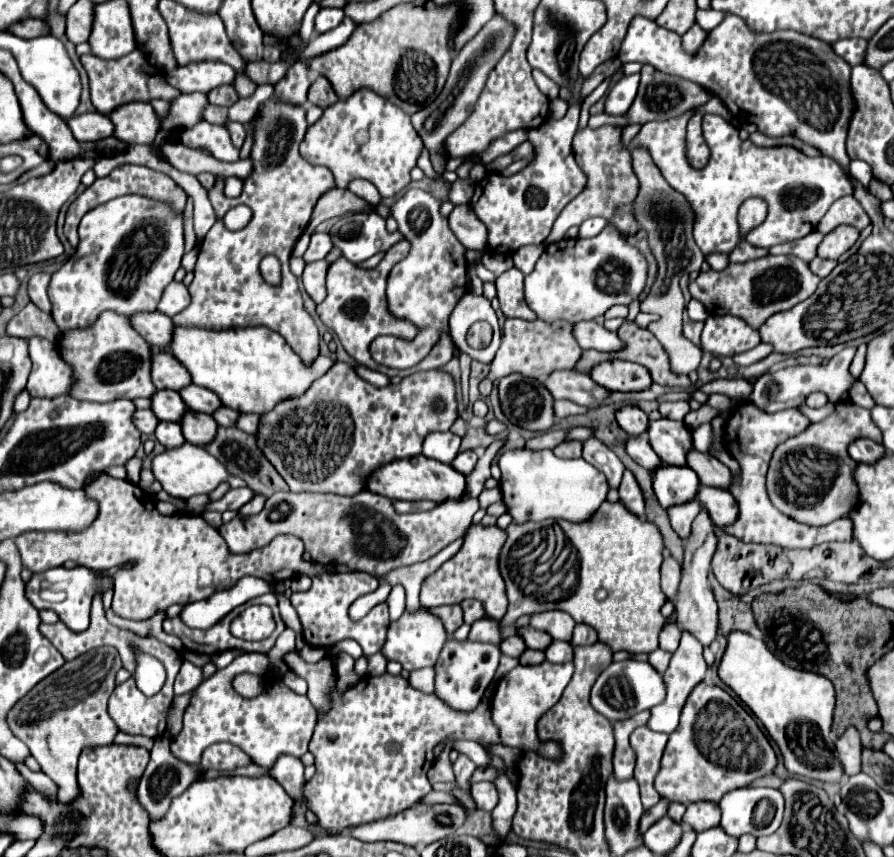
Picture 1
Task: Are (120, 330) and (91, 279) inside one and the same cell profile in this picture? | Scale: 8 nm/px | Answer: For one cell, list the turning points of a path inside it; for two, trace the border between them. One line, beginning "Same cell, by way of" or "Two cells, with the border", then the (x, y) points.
Two cells, with the border (62, 333), (89, 328), (96, 320), (99, 320), (99, 317), (105, 311), (116, 312), (116, 314), (127, 316), (129, 319)

